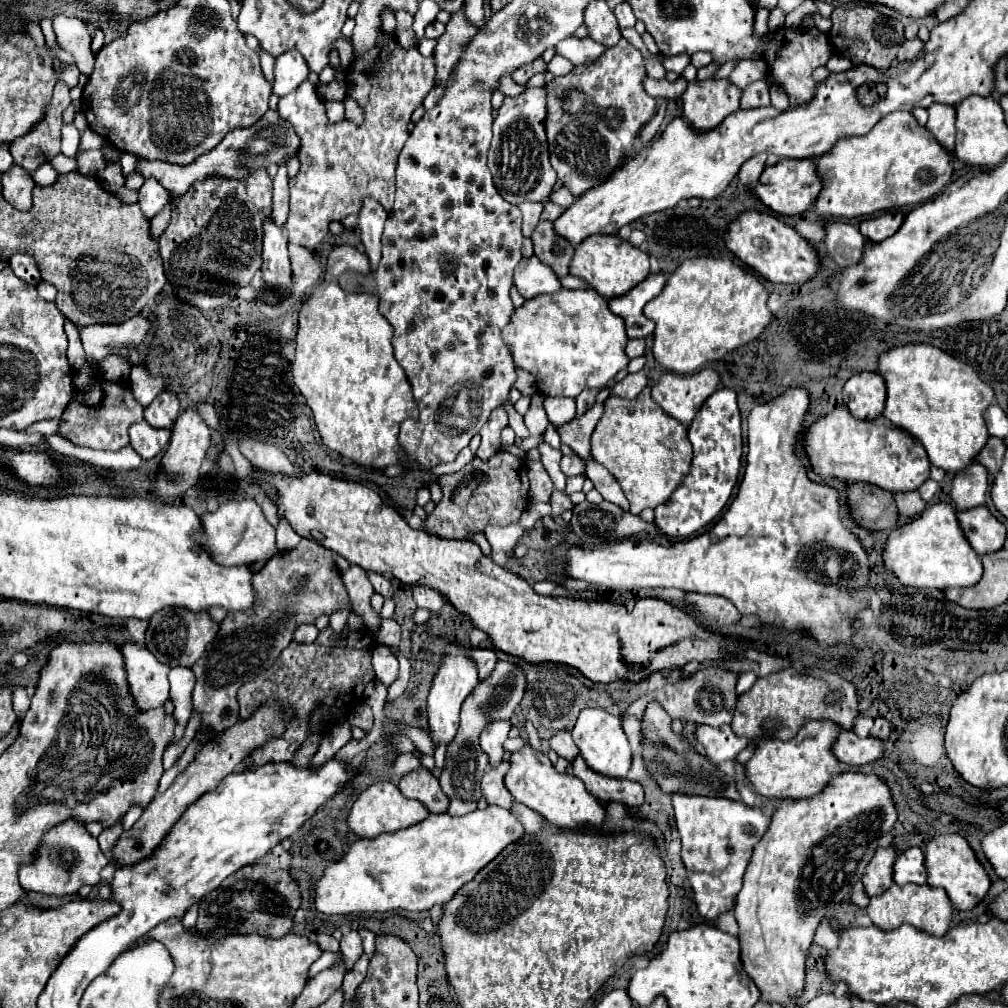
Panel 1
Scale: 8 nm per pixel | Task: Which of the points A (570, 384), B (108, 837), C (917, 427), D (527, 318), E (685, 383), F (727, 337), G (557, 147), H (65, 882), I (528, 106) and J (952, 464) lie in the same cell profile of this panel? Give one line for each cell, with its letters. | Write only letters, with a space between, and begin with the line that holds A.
A D
B
C J
E
F
G
H
I

